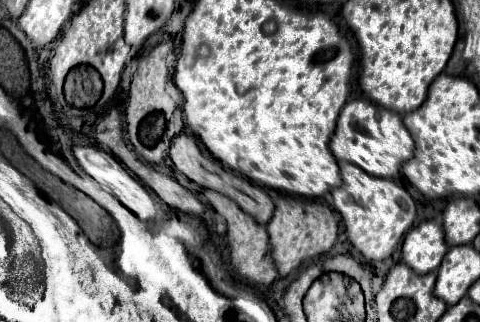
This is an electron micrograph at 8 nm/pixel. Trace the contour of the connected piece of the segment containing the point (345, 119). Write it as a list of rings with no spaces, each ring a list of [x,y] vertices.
[[[350,100],[338,116],[336,132],[330,140],[330,152],[336,160],[352,162],[372,176],[398,178],[400,166],[412,158],[414,140],[402,124],[400,116],[370,100]]]

